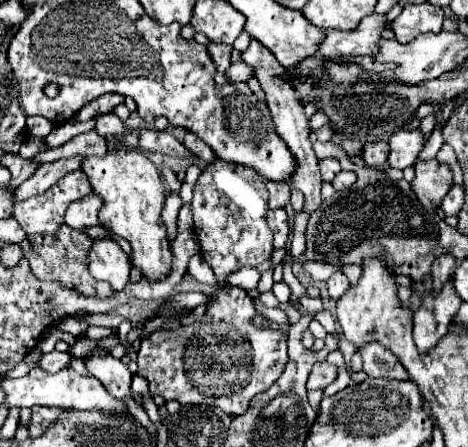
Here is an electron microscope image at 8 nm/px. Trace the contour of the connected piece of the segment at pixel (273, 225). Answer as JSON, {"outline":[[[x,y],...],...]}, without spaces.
{"outline":[[[284,209],[268,211],[268,213],[266,213],[266,219],[268,219],[268,227],[270,227],[272,233],[274,233],[274,247],[276,247],[276,249],[286,247],[288,233],[290,233],[290,227],[288,227],[288,221],[286,221],[286,211],[284,211]]]}

